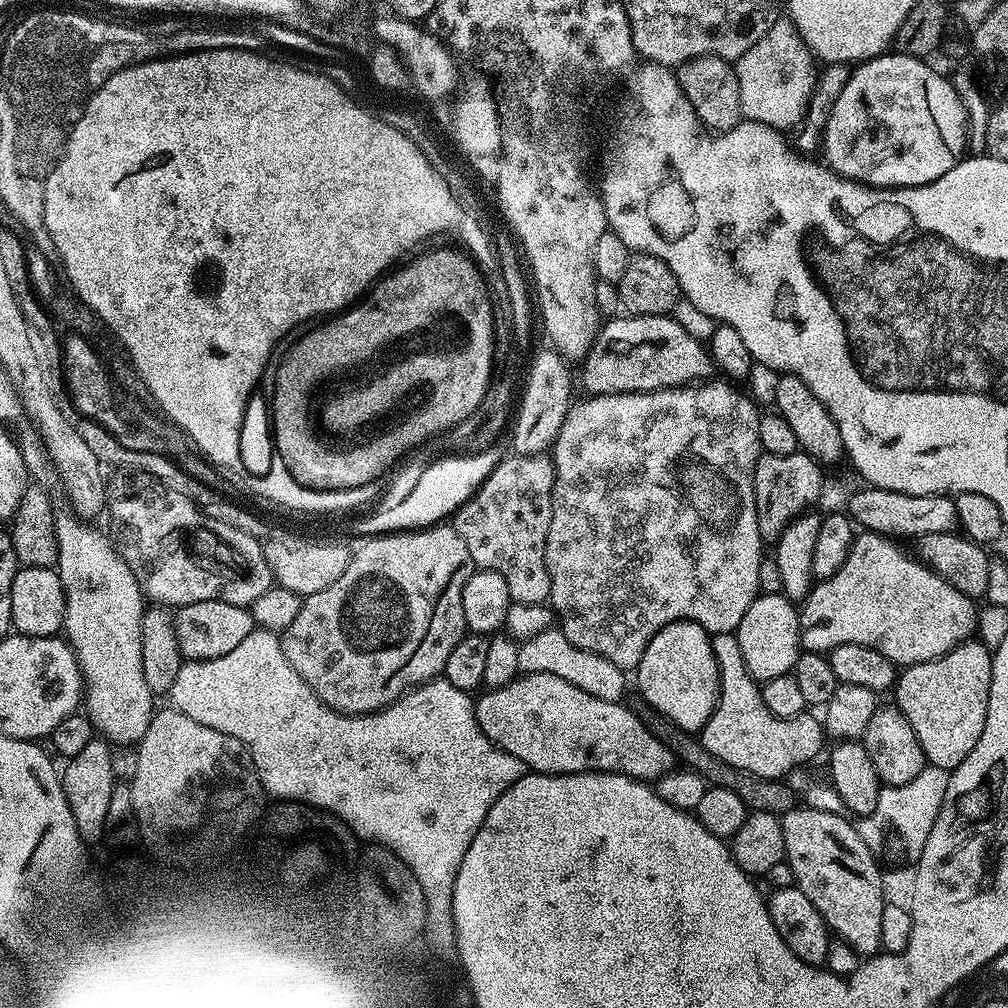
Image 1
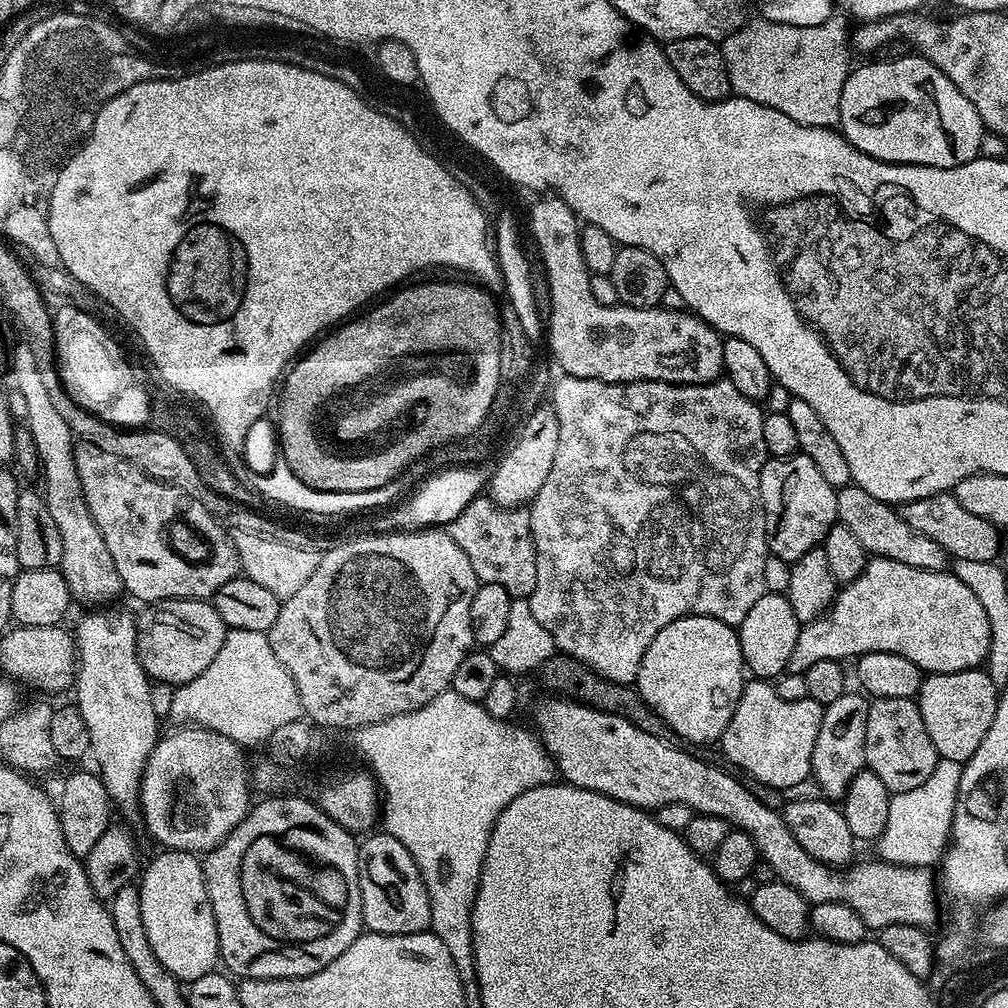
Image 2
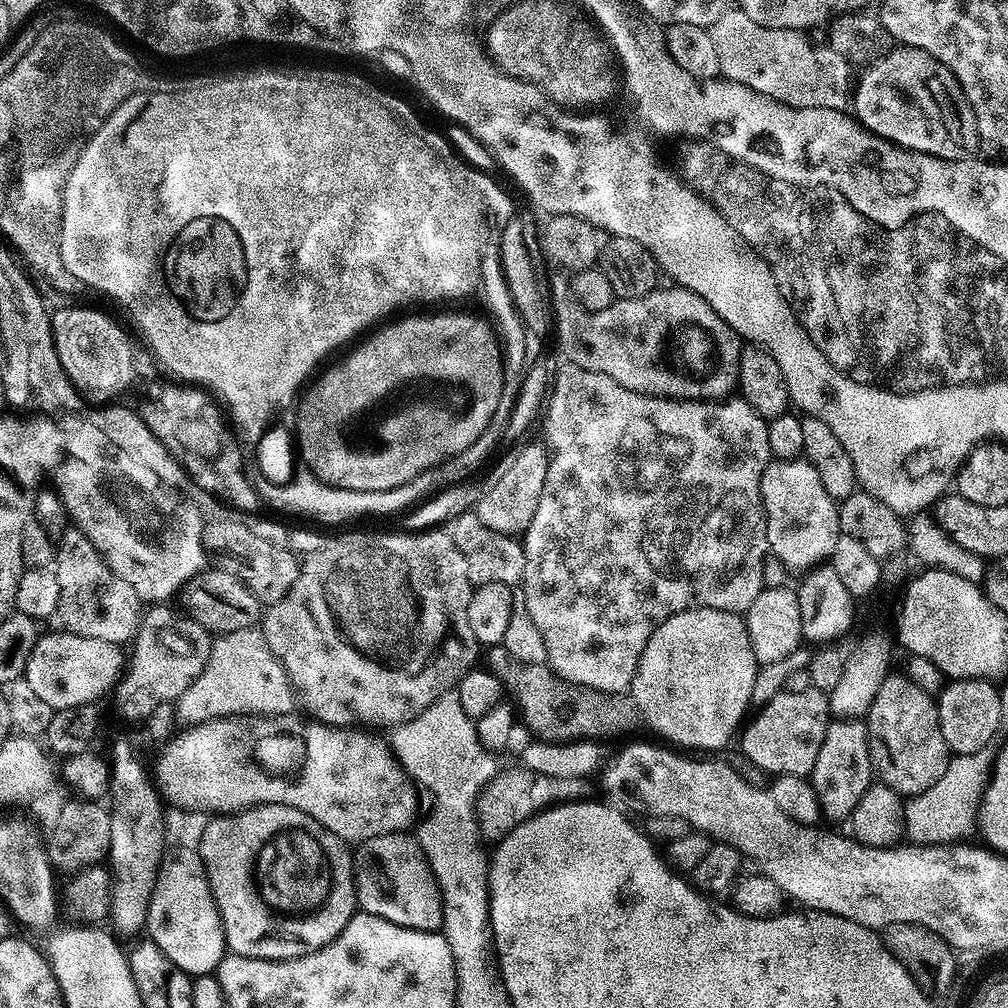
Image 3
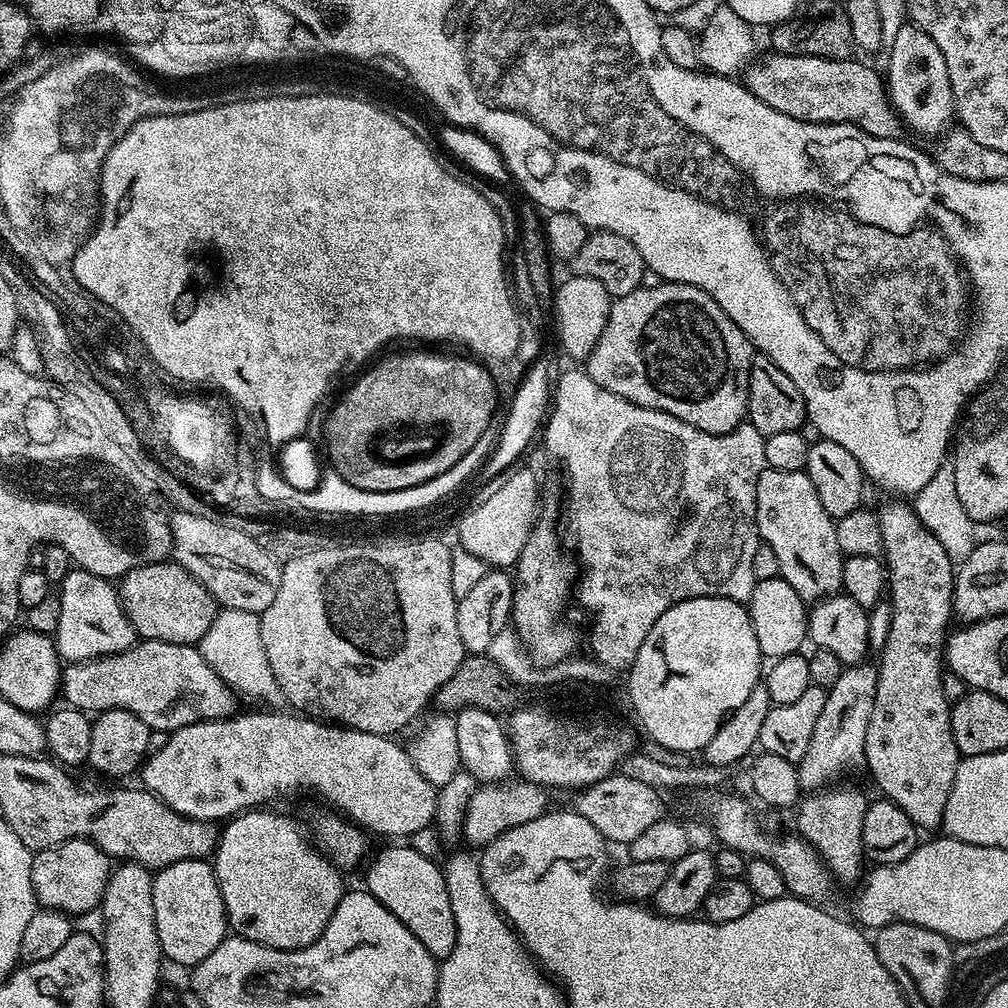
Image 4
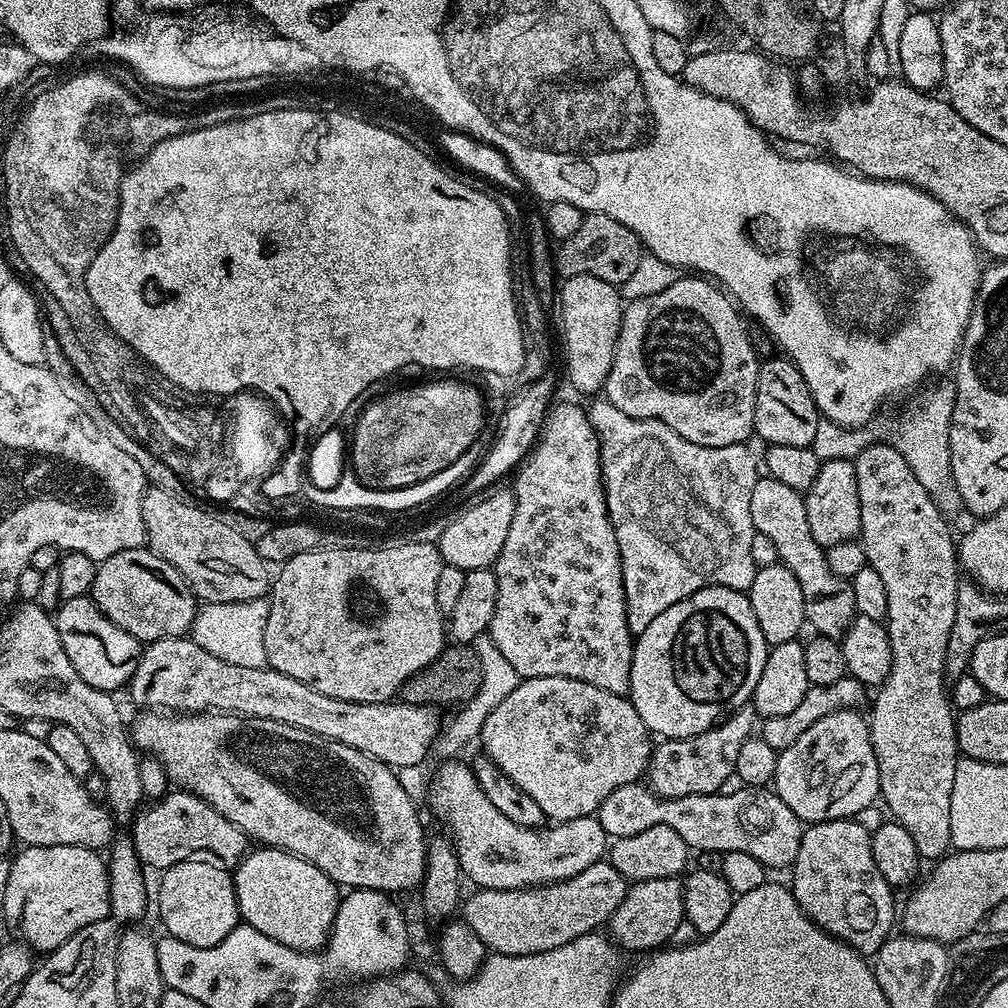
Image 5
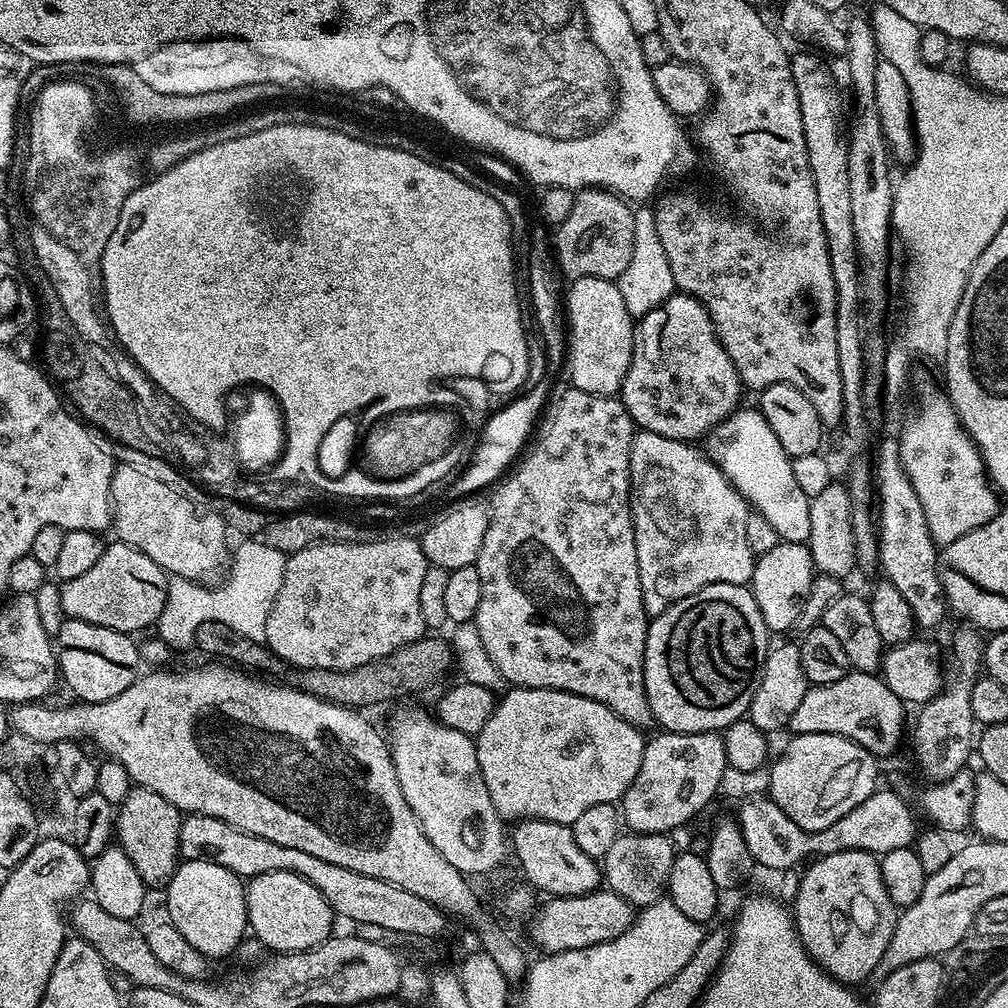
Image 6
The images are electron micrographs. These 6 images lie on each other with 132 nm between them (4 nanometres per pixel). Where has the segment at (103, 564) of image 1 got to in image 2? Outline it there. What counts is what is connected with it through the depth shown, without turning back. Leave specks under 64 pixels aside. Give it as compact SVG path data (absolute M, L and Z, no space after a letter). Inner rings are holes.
M92 610L74 627L78 667L74 677L75 707L79 708L86 730L90 730L90 756L96 759L100 780L106 786L108 799L124 812L137 811L140 802L140 784L147 758L162 736L161 721L150 704L152 684L138 662L136 649L136 621L133 613Z

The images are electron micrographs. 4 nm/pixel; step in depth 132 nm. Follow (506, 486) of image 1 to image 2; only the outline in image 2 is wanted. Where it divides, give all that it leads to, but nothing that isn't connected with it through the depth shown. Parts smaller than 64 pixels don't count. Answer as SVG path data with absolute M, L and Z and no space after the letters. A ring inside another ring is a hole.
M477 498L446 525L450 538L470 558L480 584L502 586L513 598L527 598L538 582L538 562L528 508L499 508L490 498Z

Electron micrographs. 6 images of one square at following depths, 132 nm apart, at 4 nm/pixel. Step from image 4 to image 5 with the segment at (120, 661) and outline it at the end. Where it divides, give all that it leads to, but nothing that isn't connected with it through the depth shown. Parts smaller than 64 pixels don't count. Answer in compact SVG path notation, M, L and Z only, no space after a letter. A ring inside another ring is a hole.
M168 636L165 640L151 641L140 653L140 661L130 681L131 688L133 702L141 704L141 709L144 710L163 710L168 714L214 712L250 718L270 718L274 722L286 722L286 726L298 726L302 730L310 730L310 734L318 734L327 740L358 748L367 756L373 756L393 770L423 765L424 755L428 751L430 753L433 751L436 737L440 735L442 727L439 707L403 702L359 704L330 698L298 682L298 678L290 678L290 674L282 674L273 668L234 666L234 662L222 662L222 658L214 658L214 654L202 650L202 646L184 636Z

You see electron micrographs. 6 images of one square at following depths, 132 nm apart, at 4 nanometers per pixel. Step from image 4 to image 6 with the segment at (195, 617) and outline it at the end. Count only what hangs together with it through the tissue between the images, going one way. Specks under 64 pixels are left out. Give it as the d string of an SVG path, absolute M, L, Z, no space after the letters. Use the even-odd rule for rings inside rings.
M112 542L105 547L102 558L84 571L79 578L70 578L60 584L62 610L70 620L81 620L119 632L137 634L143 628L151 629L160 619L166 606L169 577L142 550L129 544Z

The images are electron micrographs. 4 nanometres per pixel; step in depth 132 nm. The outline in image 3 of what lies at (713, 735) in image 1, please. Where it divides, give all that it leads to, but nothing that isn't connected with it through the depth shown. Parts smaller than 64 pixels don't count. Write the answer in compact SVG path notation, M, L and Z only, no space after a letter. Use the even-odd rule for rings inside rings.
M813 687L797 692L780 692L757 711L760 713L756 717L753 715L743 725L738 736L739 751L765 774L773 777L811 777L832 716L828 698L829 693Z

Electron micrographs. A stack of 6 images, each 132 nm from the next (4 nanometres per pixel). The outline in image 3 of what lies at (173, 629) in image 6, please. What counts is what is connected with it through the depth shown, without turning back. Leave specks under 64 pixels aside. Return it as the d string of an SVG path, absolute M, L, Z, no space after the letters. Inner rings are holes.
M253 626L225 632L217 635L212 641L210 658L195 680L185 692L180 693L175 701L176 719L181 725L204 723L210 719L228 716L262 716L265 714L288 714L294 708L294 693L288 683L288 676L283 666L273 658L263 631Z

